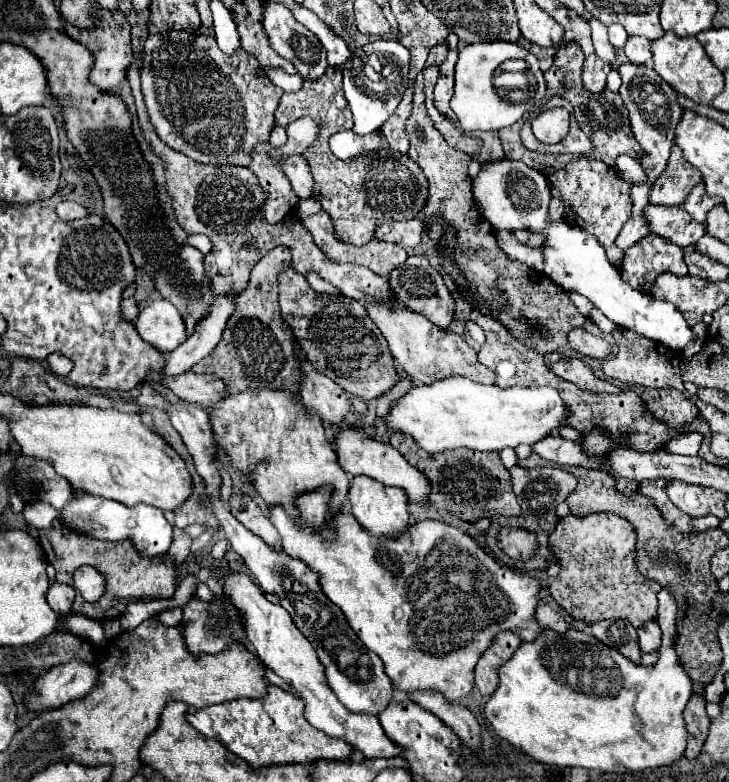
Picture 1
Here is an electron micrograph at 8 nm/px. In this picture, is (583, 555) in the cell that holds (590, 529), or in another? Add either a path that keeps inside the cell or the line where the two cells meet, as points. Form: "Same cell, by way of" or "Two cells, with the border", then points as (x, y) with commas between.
Same cell, by way of (587, 541), (579, 549)

